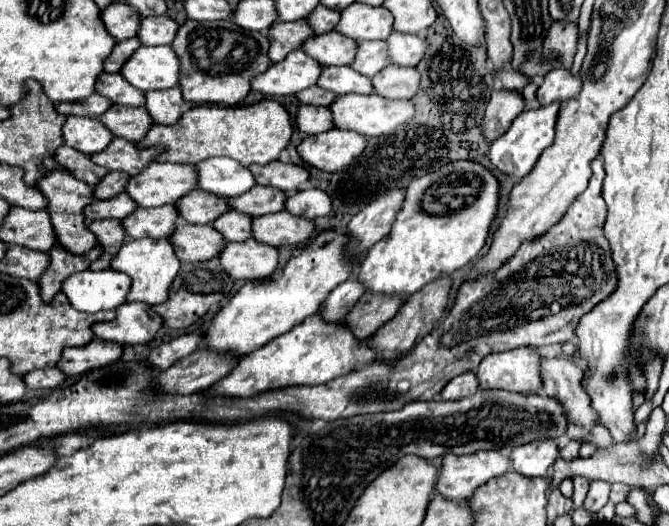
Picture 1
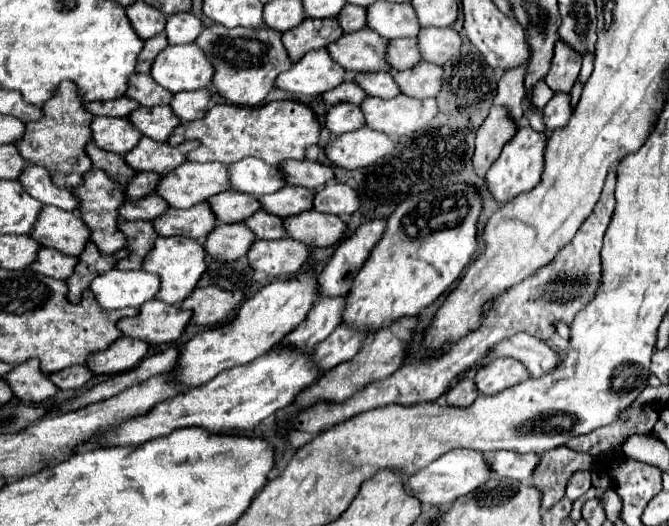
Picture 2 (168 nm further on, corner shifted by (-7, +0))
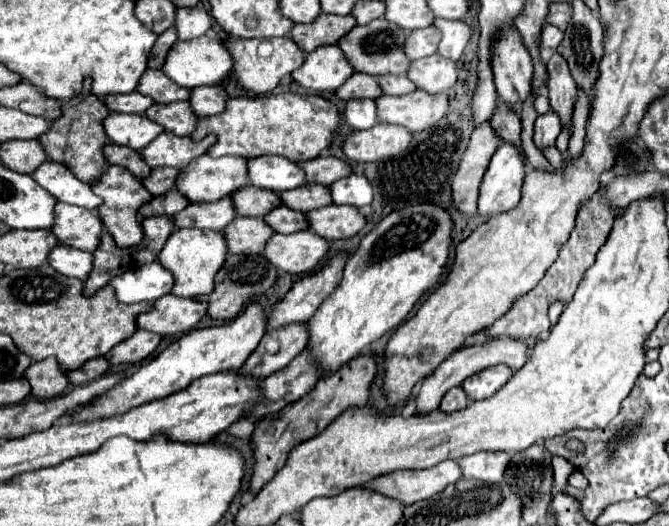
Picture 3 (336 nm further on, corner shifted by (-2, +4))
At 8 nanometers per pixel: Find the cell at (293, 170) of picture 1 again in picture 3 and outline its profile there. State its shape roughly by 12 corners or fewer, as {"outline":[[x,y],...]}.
{"outline":[[319,156],[299,166],[307,182],[331,186],[351,174],[349,164]]}

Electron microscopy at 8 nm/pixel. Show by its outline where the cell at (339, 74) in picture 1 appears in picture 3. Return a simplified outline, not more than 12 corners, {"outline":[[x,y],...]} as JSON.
{"outline":[[379,76],[383,94],[413,92],[415,84],[407,76]]}

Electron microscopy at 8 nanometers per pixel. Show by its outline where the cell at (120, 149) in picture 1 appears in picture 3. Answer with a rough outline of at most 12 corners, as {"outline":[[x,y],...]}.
{"outline":[[159,134],[139,154],[151,168],[185,168],[211,140]]}

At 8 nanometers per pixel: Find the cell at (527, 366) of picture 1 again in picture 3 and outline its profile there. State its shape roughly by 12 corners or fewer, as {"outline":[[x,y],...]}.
{"outline":[[503,364],[469,376],[463,390],[469,400],[493,396],[513,370]]}

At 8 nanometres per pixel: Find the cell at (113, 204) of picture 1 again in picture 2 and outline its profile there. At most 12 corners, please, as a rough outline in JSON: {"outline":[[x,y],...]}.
{"outline":[[158,194],[128,200],[124,220],[154,220],[170,206]]}

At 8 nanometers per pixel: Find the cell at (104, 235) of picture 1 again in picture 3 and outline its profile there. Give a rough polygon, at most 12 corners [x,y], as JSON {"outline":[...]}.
{"outline":[[171,216],[141,220],[143,248],[135,264],[151,264],[175,230]]}

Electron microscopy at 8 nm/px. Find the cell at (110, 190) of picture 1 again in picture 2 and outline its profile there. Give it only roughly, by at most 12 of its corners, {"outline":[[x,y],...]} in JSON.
{"outline":[[138,172],[128,184],[128,198],[154,194],[162,176]]}

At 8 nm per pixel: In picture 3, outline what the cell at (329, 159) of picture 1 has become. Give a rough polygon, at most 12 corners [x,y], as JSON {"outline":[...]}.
{"outline":[[403,126],[351,132],[343,152],[353,162],[397,156],[411,142]]}

